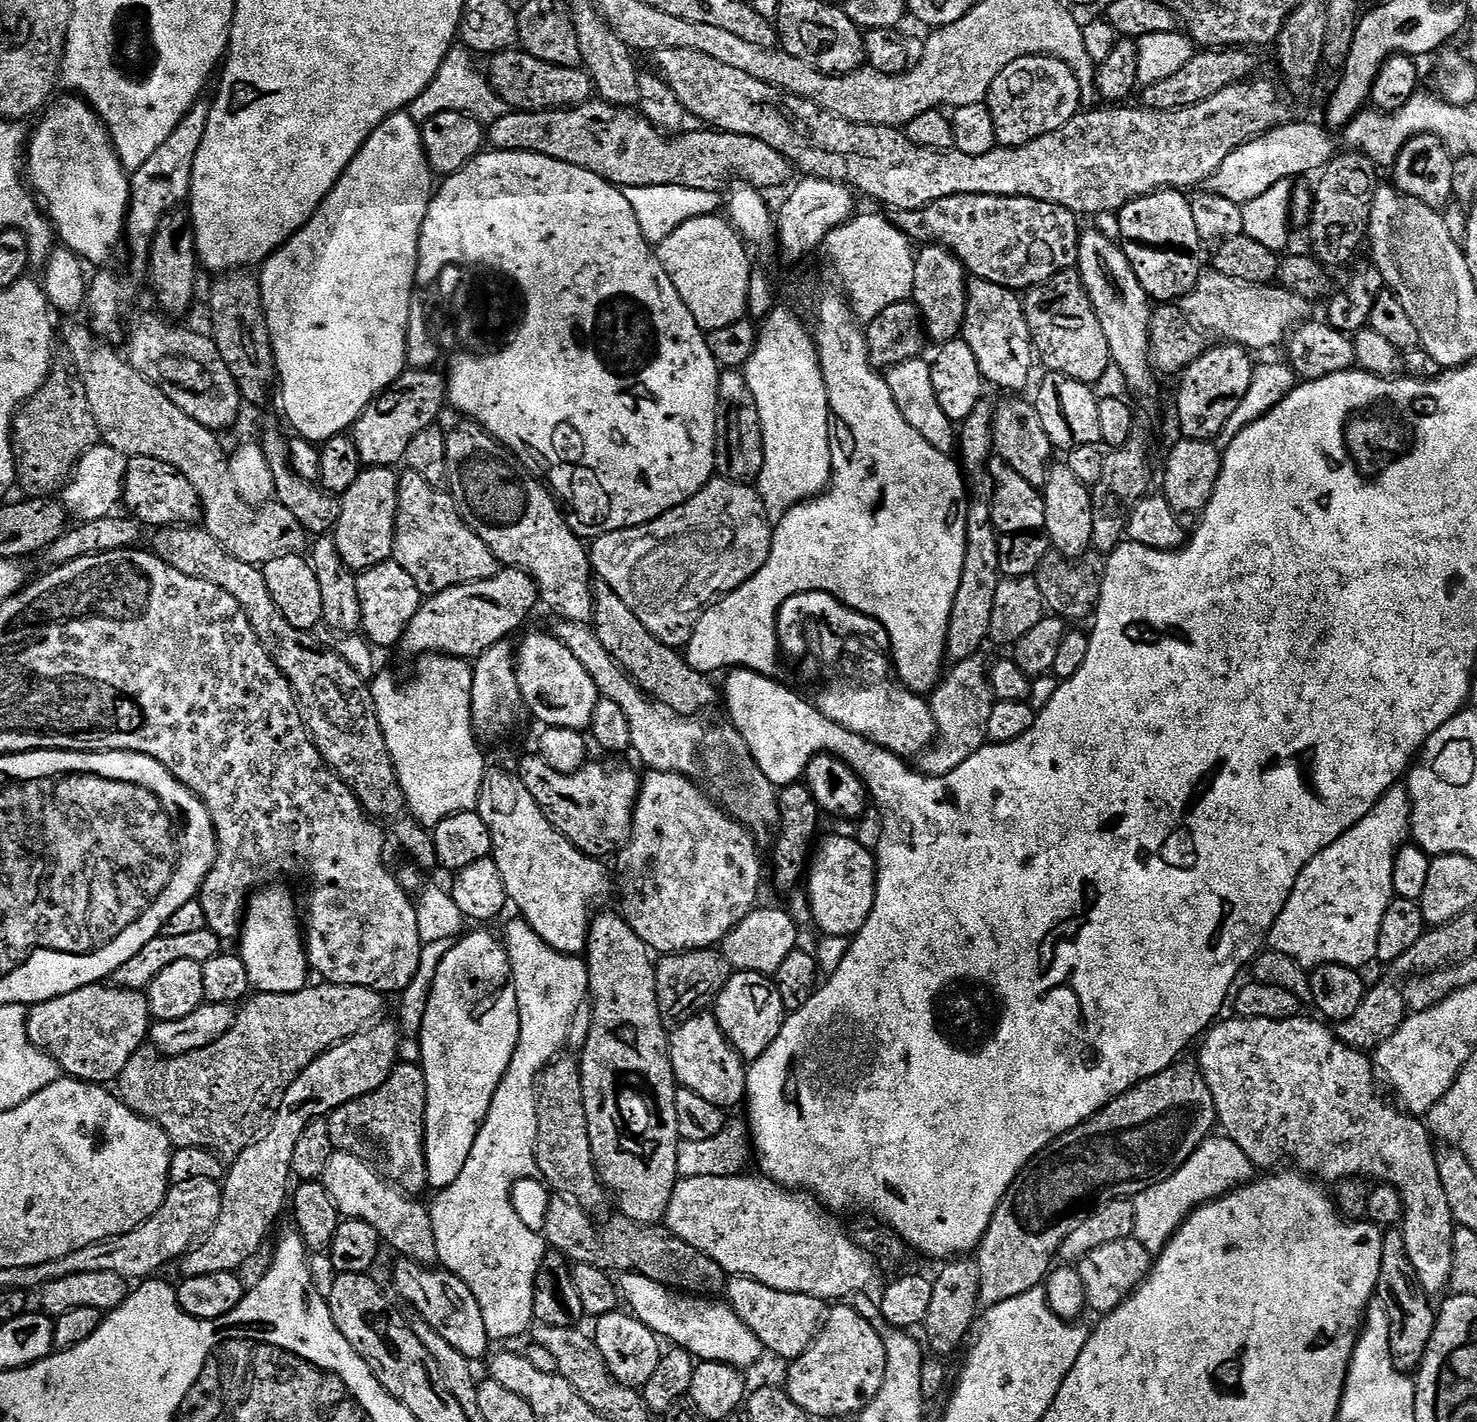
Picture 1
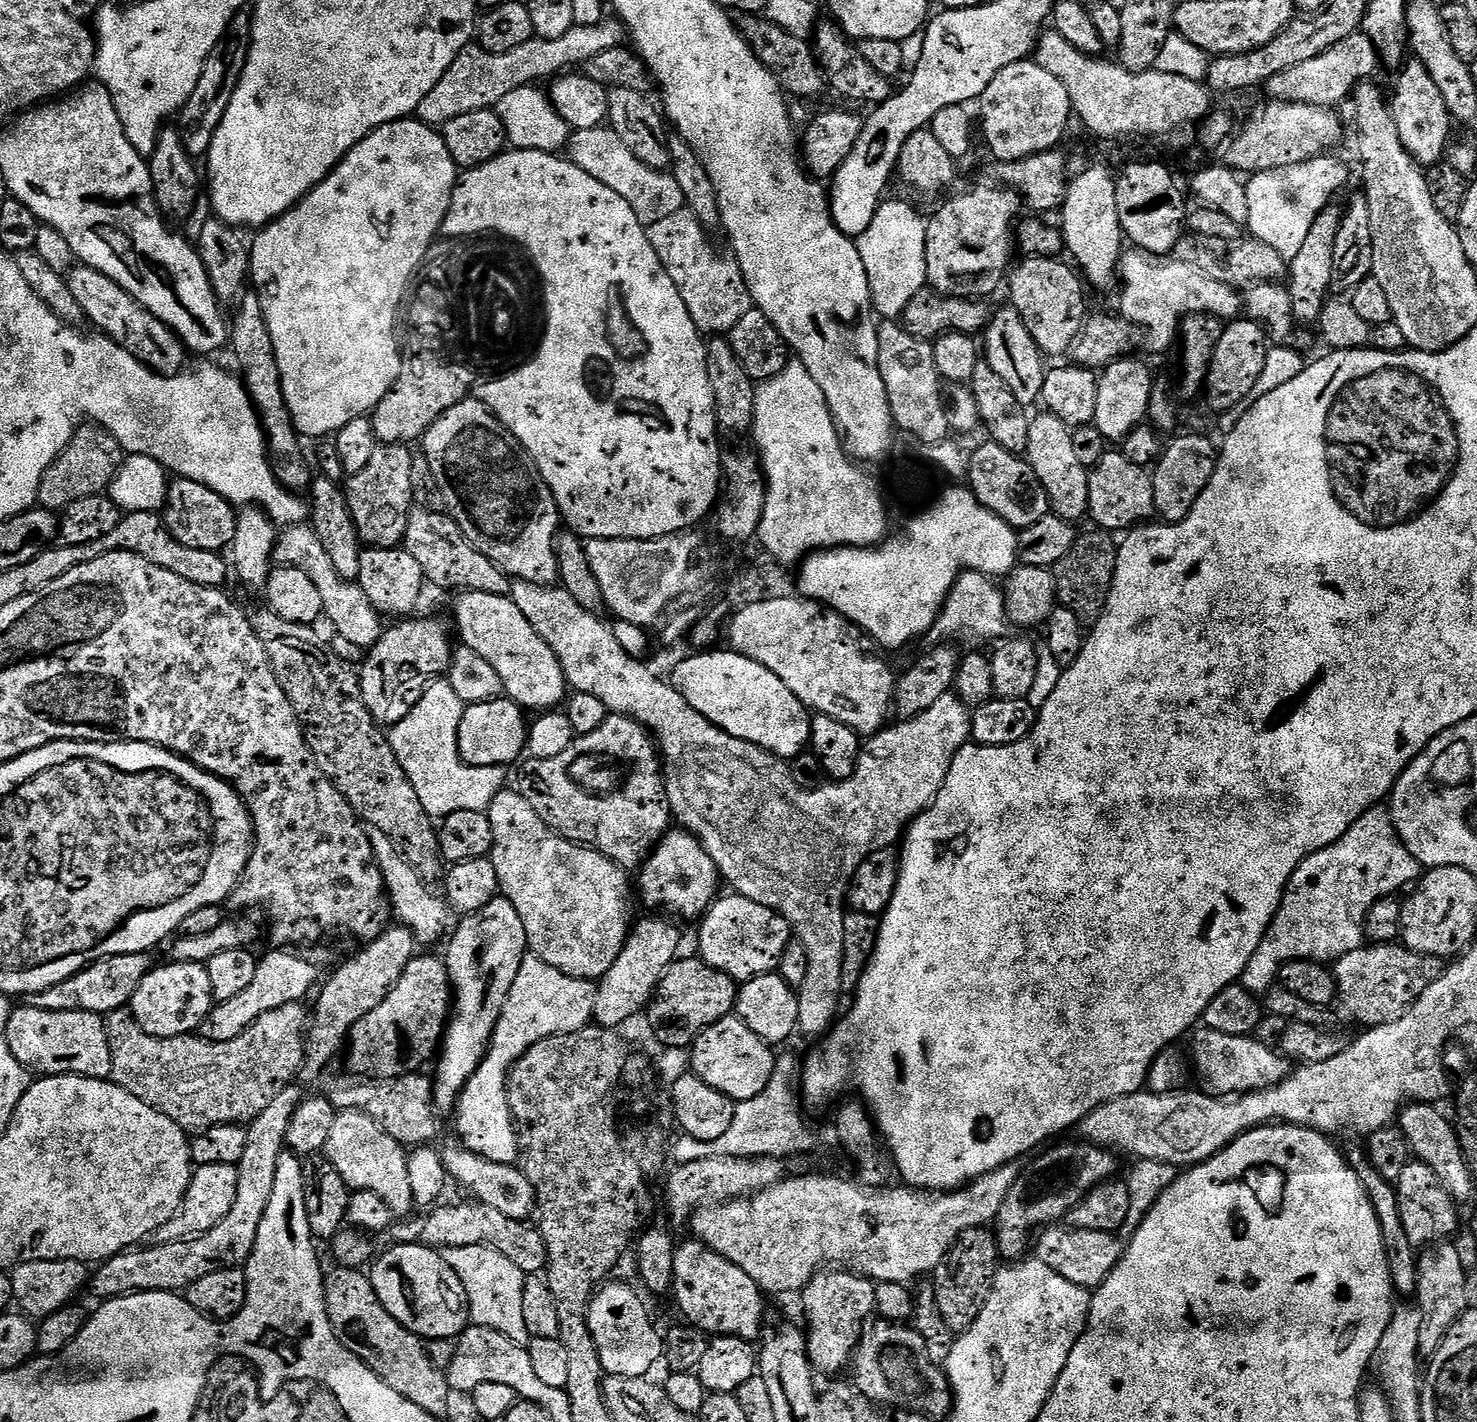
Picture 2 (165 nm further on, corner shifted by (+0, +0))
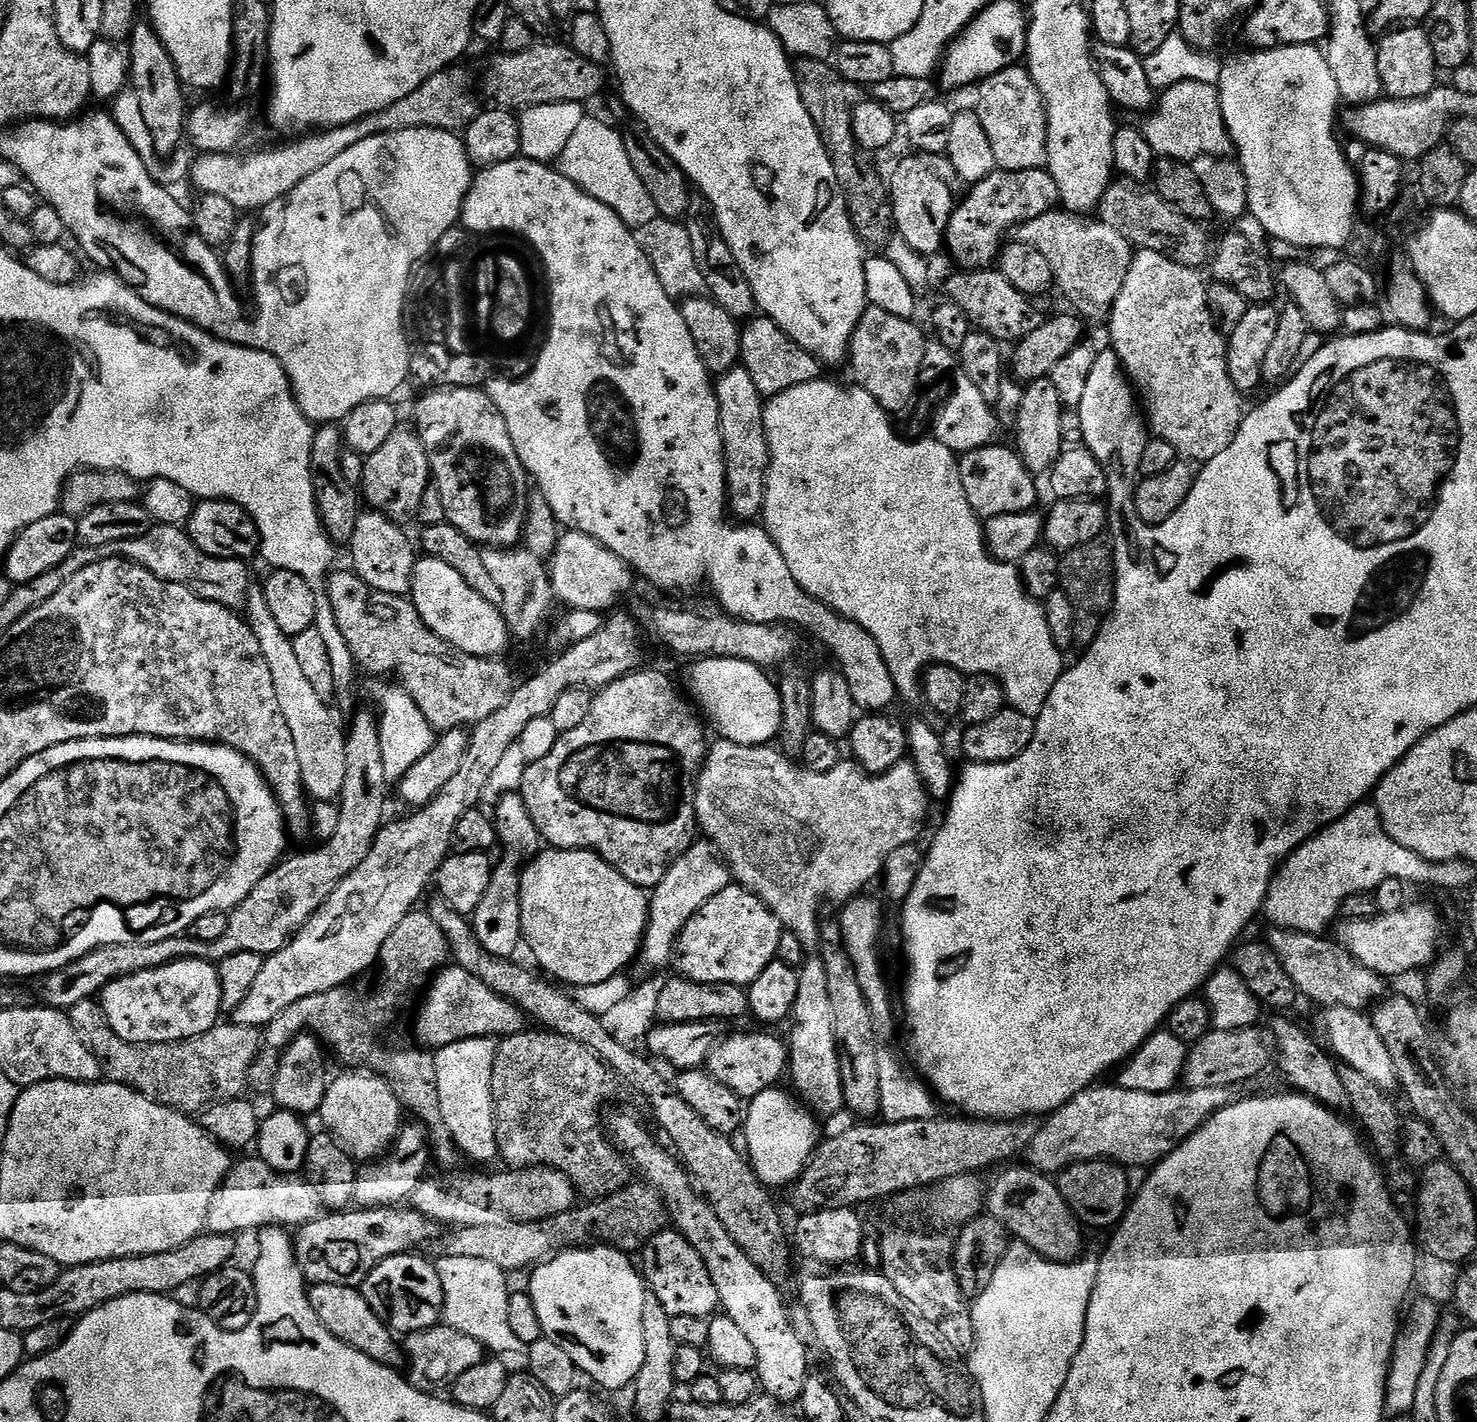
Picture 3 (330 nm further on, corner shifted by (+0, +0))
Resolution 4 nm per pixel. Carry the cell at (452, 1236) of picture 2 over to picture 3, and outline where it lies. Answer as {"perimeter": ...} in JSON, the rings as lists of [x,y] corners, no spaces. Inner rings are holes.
{"perimeter":[[[374,1206],[370,1209],[338,1210],[322,1214],[314,1222],[301,1225],[295,1233],[296,1261],[309,1285],[350,1285],[361,1287],[377,1265],[388,1257],[405,1255],[426,1242],[435,1241],[442,1232],[441,1225],[426,1218],[420,1211],[404,1206]]]}

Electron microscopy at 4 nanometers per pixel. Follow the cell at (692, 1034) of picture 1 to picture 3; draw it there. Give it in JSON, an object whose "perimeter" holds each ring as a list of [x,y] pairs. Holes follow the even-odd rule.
{"perimeter":[[[760,1030],[764,1032],[736,1032],[733,1034],[733,1036],[725,1035],[723,1039],[717,1043],[716,1049],[711,1052],[708,1056],[708,1063],[706,1065],[706,1071],[709,1072],[714,1078],[718,1078],[718,1082],[722,1082],[722,1086],[730,1086],[730,1090],[734,1090],[734,1094],[738,1094],[741,1098],[751,1098],[753,1096],[757,1096],[758,1094],[762,1094],[766,1091],[768,1088],[775,1088],[777,1085],[779,1085],[781,1082],[780,1079],[785,1079],[786,1073],[789,1071],[790,1068],[790,1061],[788,1058],[788,1050],[789,1045],[787,1043],[784,1044],[782,1041],[779,1040],[776,1036],[771,1036],[771,1031],[768,1030]]]}

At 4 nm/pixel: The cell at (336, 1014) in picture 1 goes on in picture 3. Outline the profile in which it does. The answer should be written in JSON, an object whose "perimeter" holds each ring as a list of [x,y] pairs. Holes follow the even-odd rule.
{"perimeter":[[[95,999],[78,1002],[78,1006],[67,1009],[67,1013],[74,1030],[78,1030],[78,1038],[82,1038],[94,1058],[98,1058],[101,1073],[111,1083],[133,1088],[155,1104],[196,1114],[209,1104],[234,1100],[249,1091],[248,1071],[260,1052],[261,1029],[221,1022],[206,1034],[178,1044],[127,1044],[114,1034]]]}

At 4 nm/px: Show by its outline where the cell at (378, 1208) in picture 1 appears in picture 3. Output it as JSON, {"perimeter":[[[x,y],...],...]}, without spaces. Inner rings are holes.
{"perimeter":[[[344,1070],[341,1076],[329,1083],[326,1098],[318,1113],[323,1127],[343,1144],[348,1155],[357,1162],[371,1162],[391,1149],[402,1127],[402,1109],[394,1090],[367,1070]]]}

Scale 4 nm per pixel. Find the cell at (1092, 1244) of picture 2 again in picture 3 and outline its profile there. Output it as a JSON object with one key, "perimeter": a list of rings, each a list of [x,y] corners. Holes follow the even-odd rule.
{"perimeter":[[[1031,1166],[1023,1167],[1005,1167],[1000,1170],[1005,1172],[997,1174],[996,1181],[990,1184],[986,1192],[987,1215],[996,1218],[1019,1243],[1030,1246],[1039,1256],[1053,1260],[1056,1264],[1079,1261],[1085,1251],[1085,1229],[1070,1206],[1066,1206],[1062,1194],[1056,1188],[1055,1179],[1051,1175],[1037,1172]]]}

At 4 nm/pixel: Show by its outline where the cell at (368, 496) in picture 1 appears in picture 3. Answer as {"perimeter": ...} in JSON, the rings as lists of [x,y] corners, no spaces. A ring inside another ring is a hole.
{"perimeter":[[[396,428],[380,449],[366,457],[362,482],[358,486],[363,503],[371,511],[380,512],[401,526],[407,525],[407,520],[415,521],[419,517],[422,494],[426,494],[432,480],[426,446],[422,446],[419,432],[408,428]]]}

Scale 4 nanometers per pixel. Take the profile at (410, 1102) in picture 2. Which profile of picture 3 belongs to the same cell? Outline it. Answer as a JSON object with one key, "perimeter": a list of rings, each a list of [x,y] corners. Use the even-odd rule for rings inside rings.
{"perimeter":[[[427,910],[408,912],[406,918],[402,918],[398,930],[394,930],[394,934],[386,938],[386,946],[382,946],[378,961],[380,981],[377,982],[372,996],[359,996],[352,986],[326,990],[322,994],[310,994],[302,998],[302,1002],[286,1006],[286,1010],[282,1010],[282,1014],[278,1014],[274,1022],[267,1024],[262,1032],[260,1052],[248,1071],[251,1091],[271,1093],[282,1053],[288,1049],[294,1037],[312,1033],[331,1055],[333,1052],[344,1063],[345,1069],[367,1070],[381,1076],[390,1086],[390,1090],[394,1090],[401,1109],[407,1115],[409,1112],[412,1115],[409,1117],[426,1129],[431,1159],[435,1163],[437,1160],[444,1167],[441,1169],[459,1169],[456,1167],[462,1161],[462,1153],[456,1147],[442,1118],[442,1102],[438,1102],[435,1055],[420,1046],[392,1049],[384,1045],[384,1035],[387,1034],[388,1027],[399,1018],[408,996],[414,995],[416,991],[419,993],[449,960],[446,934],[442,934],[438,922],[430,918]]]}

